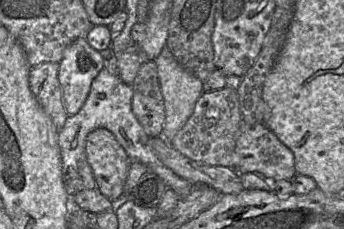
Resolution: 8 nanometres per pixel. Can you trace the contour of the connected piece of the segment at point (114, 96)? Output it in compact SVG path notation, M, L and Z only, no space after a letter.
M106 68L99 71L93 79L89 95L82 108L74 115L67 116L64 126L59 131L58 144L62 163L62 178L65 189L71 197L82 191L96 187L92 169L87 162L85 143L87 135L97 129L110 131L122 146L131 161L137 161L147 167L147 171L156 174L180 199L186 197L194 188L194 184L176 175L164 166L148 145L149 137L132 112L131 100L133 90L125 84L118 74L111 74Z

